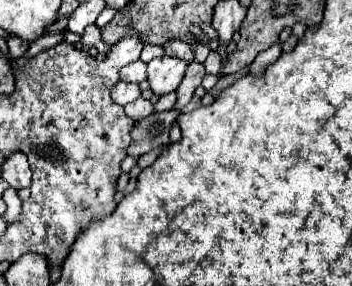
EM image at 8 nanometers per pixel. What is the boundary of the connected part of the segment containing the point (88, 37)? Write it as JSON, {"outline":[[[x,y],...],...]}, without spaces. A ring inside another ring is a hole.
{"outline":[[[90,24],[90,26],[86,26],[86,30],[84,30],[84,34],[82,34],[82,42],[88,46],[96,46],[98,48],[98,52],[108,52],[110,50],[110,46],[106,46],[104,42],[102,42],[102,38],[100,38],[100,30],[98,30],[98,26],[96,24]]]}

